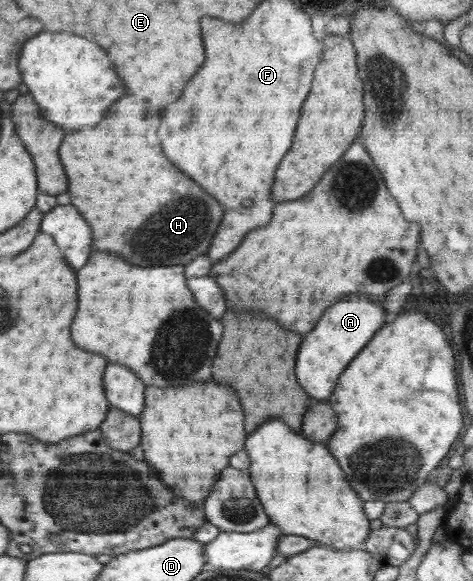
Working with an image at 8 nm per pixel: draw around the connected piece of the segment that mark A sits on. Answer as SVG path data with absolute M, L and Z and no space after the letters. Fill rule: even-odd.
M352 299L332 305L322 315L316 329L303 337L298 348L295 363L298 384L316 401L327 401L340 379L340 374L350 365L358 351L364 349L364 345L368 345L374 333L382 329L384 323L386 323L386 311L379 303Z

